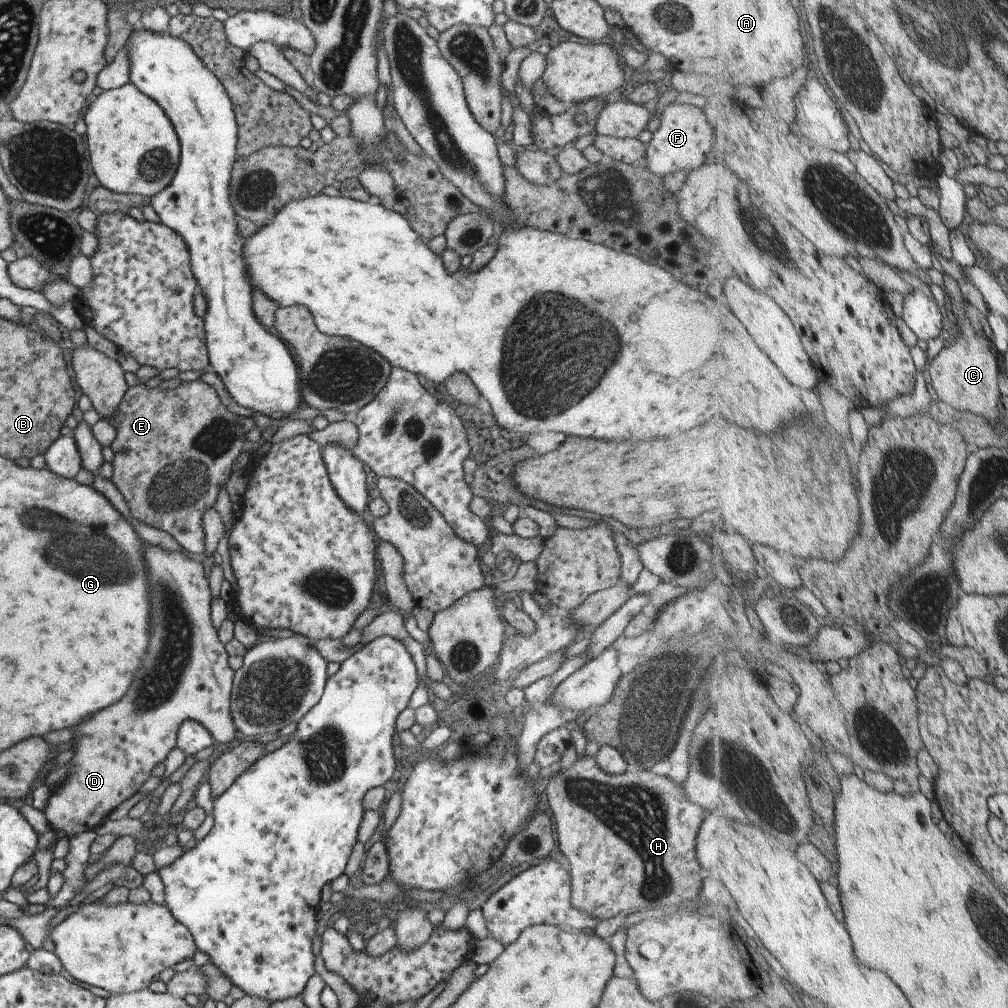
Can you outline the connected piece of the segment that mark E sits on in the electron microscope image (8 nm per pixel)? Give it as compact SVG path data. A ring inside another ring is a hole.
M197 379L165 391L157 388L146 390L143 383L128 387L118 412L105 420L116 428L115 438L110 444L114 453L110 481L120 490L131 516L169 533L183 551L201 559L204 547L202 512L212 507L219 484L227 482L231 464L241 453L241 441L245 439L237 424L239 417L223 407L213 388Z

